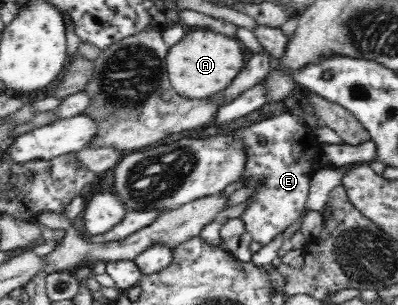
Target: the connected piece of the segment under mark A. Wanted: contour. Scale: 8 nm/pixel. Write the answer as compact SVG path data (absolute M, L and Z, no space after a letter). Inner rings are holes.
M191 29L177 44L168 48L166 70L170 87L178 96L188 100L207 100L235 78L245 64L243 50L235 38L228 38L209 29Z

